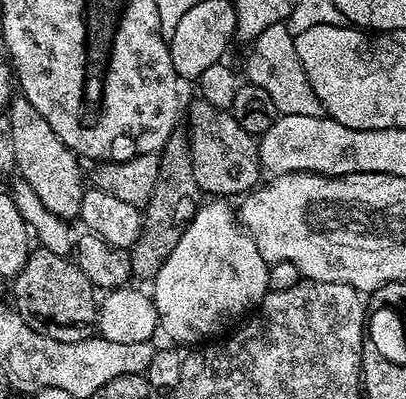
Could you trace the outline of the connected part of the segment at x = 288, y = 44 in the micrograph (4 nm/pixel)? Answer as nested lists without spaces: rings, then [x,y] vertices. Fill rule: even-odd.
[[[286,22],[269,25],[265,33],[250,40],[249,47],[251,52],[247,55],[246,78],[269,93],[279,115],[317,117],[324,114],[323,102],[319,100],[317,93],[313,93],[313,85],[309,85],[309,77],[301,65],[301,57],[297,57],[295,36],[291,34]]]

